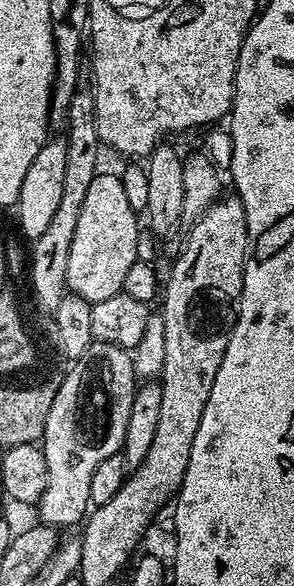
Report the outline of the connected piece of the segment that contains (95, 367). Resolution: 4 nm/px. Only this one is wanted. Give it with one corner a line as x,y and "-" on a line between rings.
93,342
86,352
69,366
70,373
64,378
61,377
58,393
50,404
46,425
42,431
40,447
44,462
48,466
48,482
36,505
37,519
59,530
65,530
69,524
83,523
91,507
88,490
92,486
92,474
96,474
96,466
100,466
104,458
112,458
121,453
124,430
128,430
128,413
132,411
132,398
136,387
133,355
115,344

